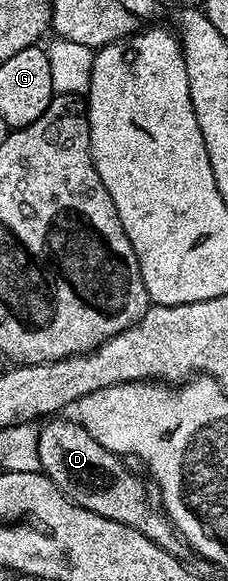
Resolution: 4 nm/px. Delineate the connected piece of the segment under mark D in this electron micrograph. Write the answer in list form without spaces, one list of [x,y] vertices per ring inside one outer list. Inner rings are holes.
[[[49,419],[38,433],[41,471],[50,482],[78,506],[140,531],[175,557],[185,557],[188,550],[181,535],[163,513],[146,510],[146,492],[137,476],[123,463],[125,461],[93,440],[81,423],[60,419]]]

